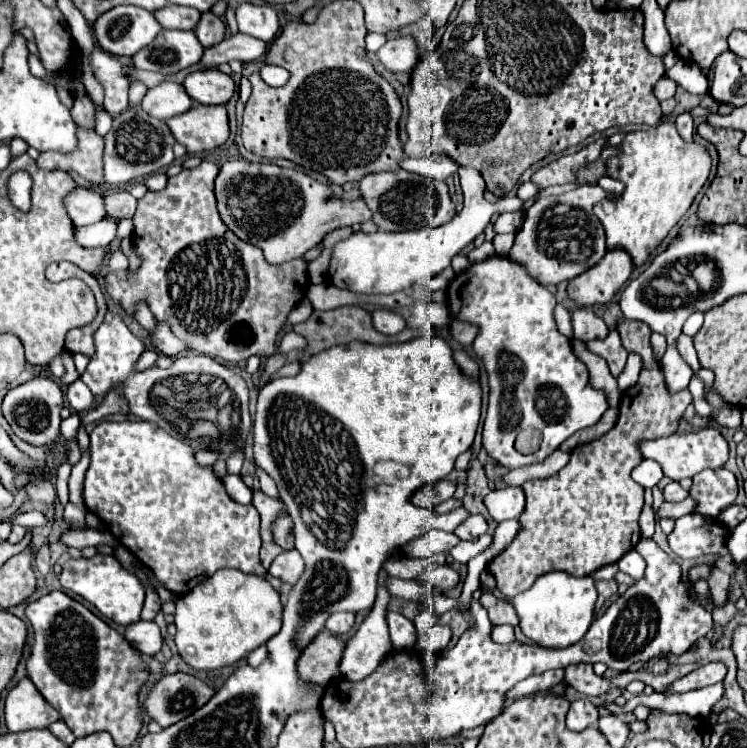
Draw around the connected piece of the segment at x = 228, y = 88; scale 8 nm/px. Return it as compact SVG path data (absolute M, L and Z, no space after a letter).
M204 69L190 73L184 79L184 89L200 105L224 105L234 93L234 81L218 69Z

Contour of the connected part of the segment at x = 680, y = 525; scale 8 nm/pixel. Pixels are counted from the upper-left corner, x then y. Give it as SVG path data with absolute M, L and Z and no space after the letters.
M690 513L676 519L668 543L678 557L696 559L700 555L726 555L726 537L728 531L718 521L706 523L698 515Z

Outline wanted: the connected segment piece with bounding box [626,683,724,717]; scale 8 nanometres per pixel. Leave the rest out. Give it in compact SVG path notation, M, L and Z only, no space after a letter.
M716 683L710 687L694 689L688 693L680 695L662 695L662 693L650 693L650 695L636 695L634 699L628 701L628 711L632 711L636 705L646 705L646 707L658 707L668 713L688 713L692 717L706 717L712 707L722 699L724 685Z

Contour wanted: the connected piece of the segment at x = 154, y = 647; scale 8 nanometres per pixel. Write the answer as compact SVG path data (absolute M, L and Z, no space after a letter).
M138 621L126 627L126 641L140 653L156 655L162 647L162 633L154 621Z

